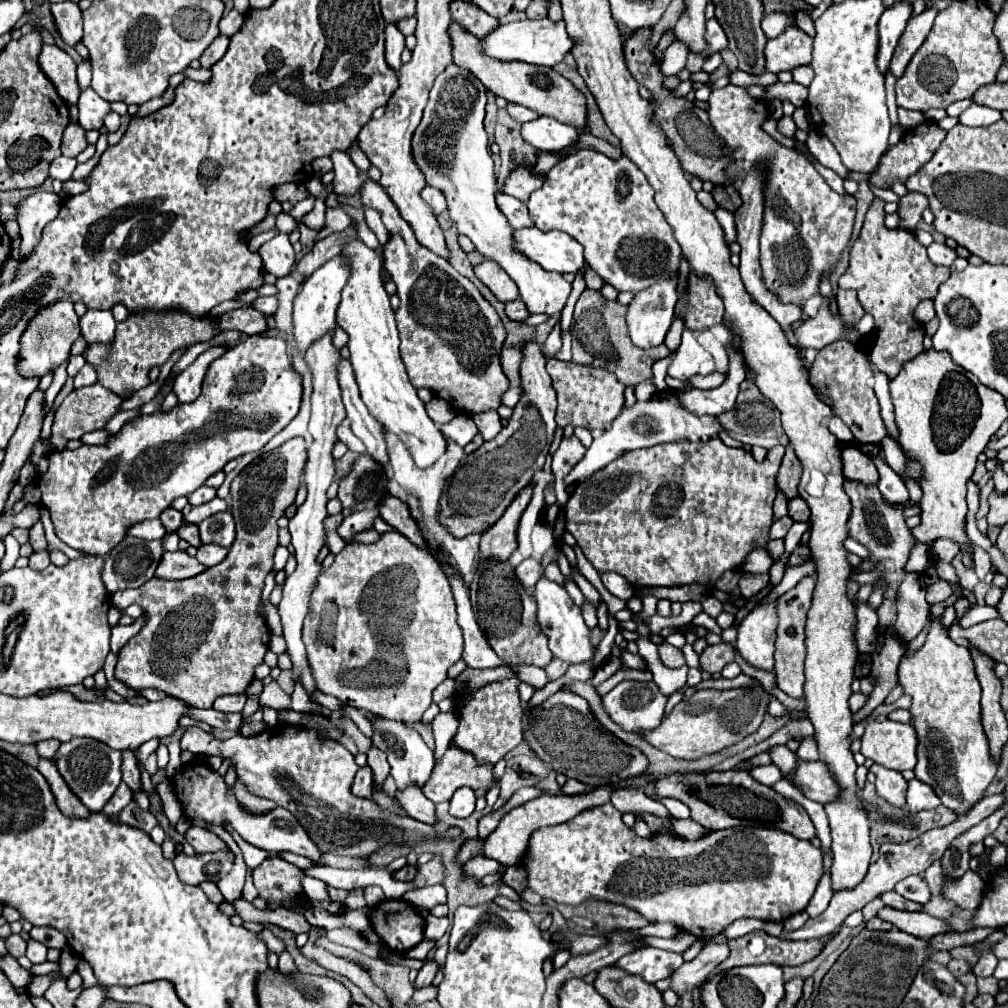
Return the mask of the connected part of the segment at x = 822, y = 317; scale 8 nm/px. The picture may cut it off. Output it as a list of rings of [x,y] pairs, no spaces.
[[[824,306],[824,308],[818,312],[816,318],[806,318],[806,320],[798,326],[798,330],[796,330],[796,342],[798,342],[798,346],[804,348],[804,350],[806,350],[806,348],[822,350],[824,346],[828,346],[828,344],[844,338],[844,332],[842,332],[844,326],[850,326],[850,324],[846,324],[842,318],[832,316],[832,314],[828,312],[828,306]]]

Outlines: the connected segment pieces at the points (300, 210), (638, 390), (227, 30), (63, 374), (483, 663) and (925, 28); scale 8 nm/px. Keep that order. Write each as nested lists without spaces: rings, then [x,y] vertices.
[[[308,196],[308,198],[304,198],[302,202],[298,202],[298,204],[294,204],[294,208],[292,208],[292,212],[290,212],[290,216],[292,218],[296,218],[296,220],[300,220],[304,214],[308,214],[312,208],[314,208],[314,202],[316,202],[316,196]]]
[[[642,382],[642,384],[638,384],[638,386],[634,388],[636,400],[650,400],[654,392],[656,392],[656,388],[654,388],[654,384],[650,384],[650,382]]]
[[[236,10],[228,12],[228,14],[220,20],[220,34],[226,34],[228,38],[232,38],[232,36],[242,28],[242,20],[244,20],[244,16],[242,16],[240,12],[236,12]]]
[[[68,360],[63,362],[54,373],[54,382],[50,384],[50,388],[46,390],[46,410],[50,410],[52,408],[52,404],[54,404],[54,398],[56,398],[56,394],[60,392],[60,388],[64,386],[68,374],[66,371],[66,367],[68,364]]]
[[[410,496],[410,500],[408,500],[408,506],[410,506],[410,510],[412,510],[412,516],[416,518],[416,522],[420,524],[420,528],[424,530],[424,537],[428,542],[428,546],[430,546],[430,553],[436,561],[440,563],[444,572],[446,572],[446,576],[448,576],[448,580],[450,580],[450,586],[452,586],[452,592],[454,592],[454,600],[456,600],[456,608],[458,608],[458,624],[460,624],[460,628],[462,628],[462,636],[464,636],[464,654],[462,654],[462,658],[466,660],[466,664],[470,666],[470,668],[494,668],[494,666],[502,666],[502,664],[506,664],[506,662],[502,662],[498,656],[496,656],[496,652],[490,648],[490,644],[488,644],[488,640],[484,638],[484,634],[480,632],[480,626],[478,626],[478,622],[476,622],[476,616],[474,616],[474,612],[472,612],[472,606],[470,606],[470,598],[468,598],[468,588],[466,588],[466,584],[464,584],[464,580],[462,580],[462,576],[460,576],[460,572],[456,570],[456,566],[450,564],[450,554],[444,550],[442,544],[435,540],[434,535],[429,531],[429,527],[424,523],[423,517],[421,514],[420,502],[416,502],[416,498],[412,498]]]
[[[926,8],[922,14],[910,18],[910,22],[898,42],[898,48],[894,50],[894,58],[890,62],[894,76],[900,76],[904,72],[904,68],[910,62],[910,58],[914,56],[914,52],[922,46],[928,32],[932,30],[932,24],[934,24],[934,18],[938,16],[938,12],[940,10],[936,10],[936,8]]]

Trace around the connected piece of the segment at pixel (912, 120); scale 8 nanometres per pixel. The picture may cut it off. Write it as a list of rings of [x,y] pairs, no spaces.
[[[898,107],[897,115],[904,129],[915,128],[925,120],[922,112],[904,110],[904,108],[901,107]]]

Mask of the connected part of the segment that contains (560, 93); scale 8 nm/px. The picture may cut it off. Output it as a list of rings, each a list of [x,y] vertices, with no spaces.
[[[456,22],[450,26],[452,38],[452,56],[458,66],[466,66],[492,94],[506,98],[508,102],[526,106],[540,116],[552,116],[564,124],[570,124],[578,130],[588,130],[588,108],[586,96],[562,74],[554,72],[548,66],[530,66],[526,62],[500,62],[482,54],[482,46],[476,36],[464,32]]]

